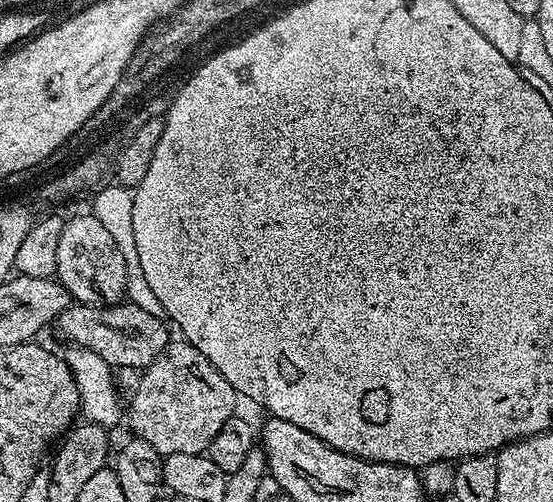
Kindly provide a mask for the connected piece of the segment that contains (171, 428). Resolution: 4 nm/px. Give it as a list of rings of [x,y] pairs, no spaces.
[[[183,338],[173,339],[164,348],[164,353],[160,355],[150,367],[143,369],[139,373],[140,381],[136,384],[136,393],[132,396],[132,405],[127,405],[126,408],[126,424],[132,427],[131,435],[137,440],[145,440],[150,442],[150,446],[154,446],[154,450],[161,457],[168,457],[172,454],[204,454],[207,453],[210,442],[214,442],[214,434],[218,434],[218,430],[222,430],[222,426],[225,422],[231,418],[231,416],[237,415],[238,408],[236,408],[236,400],[238,401],[238,393],[232,389],[230,382],[226,382],[226,378],[222,378],[222,374],[218,374],[218,370],[214,370],[214,366],[210,362],[210,358],[206,358],[206,354],[202,354],[192,344],[189,344],[187,340]]]

